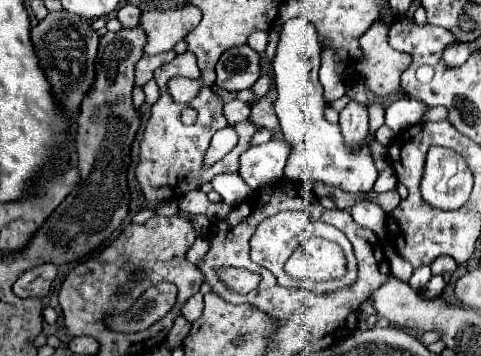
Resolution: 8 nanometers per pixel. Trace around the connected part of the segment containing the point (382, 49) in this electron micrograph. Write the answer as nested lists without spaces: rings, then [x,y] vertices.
[[[380,21],[370,25],[368,31],[364,35],[360,35],[358,43],[360,43],[360,49],[362,49],[364,57],[350,63],[350,69],[354,71],[354,79],[360,81],[364,87],[368,87],[376,95],[388,95],[388,93],[396,91],[400,87],[400,75],[412,63],[412,55],[396,51],[394,47],[390,47],[390,43],[388,43],[388,29]]]

